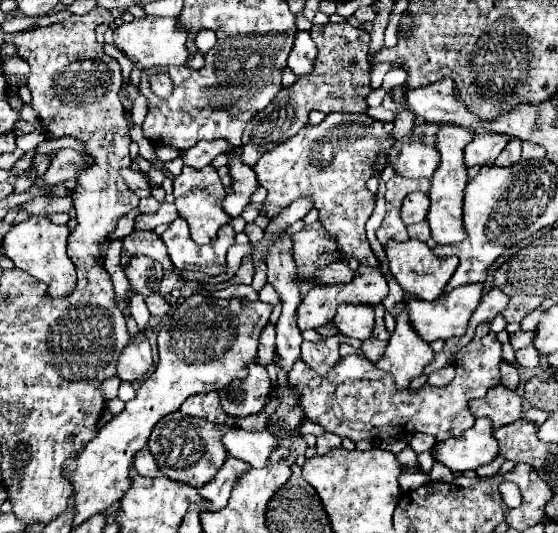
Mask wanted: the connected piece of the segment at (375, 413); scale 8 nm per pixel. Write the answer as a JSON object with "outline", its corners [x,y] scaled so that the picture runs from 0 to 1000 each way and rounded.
{"outline":[[[876,604],[855,612],[848,638],[815,664],[815,709],[797,728],[751,728],[737,735],[715,735],[697,698],[672,690],[647,668],[611,672],[586,705],[572,705],[543,675],[532,675],[522,690],[522,724],[539,735],[536,758],[547,765],[554,788],[575,795],[586,811],[611,822],[661,826],[661,822],[715,822],[719,814],[762,811],[783,826],[805,826],[851,795],[851,780],[837,758],[851,747],[866,747],[880,724],[894,720],[894,683],[901,672],[898,642],[876,615]]]}

